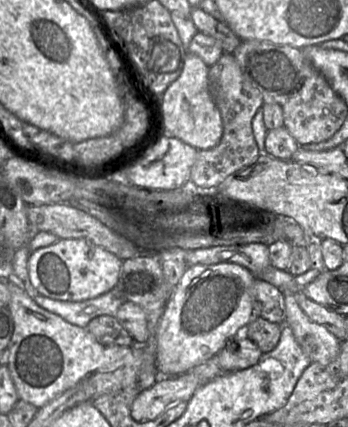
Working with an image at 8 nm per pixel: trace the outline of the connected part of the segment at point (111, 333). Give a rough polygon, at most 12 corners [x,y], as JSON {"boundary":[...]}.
{"boundary":[[115,316],[96,317],[87,329],[103,345],[135,346]]}

